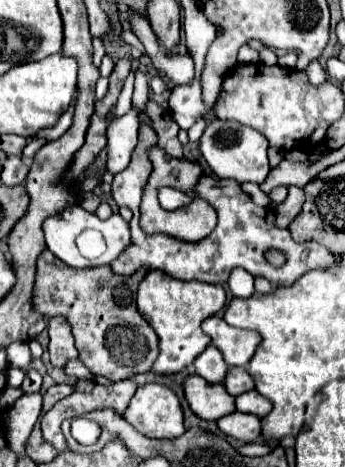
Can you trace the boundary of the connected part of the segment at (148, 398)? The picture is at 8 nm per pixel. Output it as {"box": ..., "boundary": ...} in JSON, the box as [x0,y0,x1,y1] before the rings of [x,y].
{"box":[123,383,183,439],"boundary":[[[161,383],[139,385],[123,417],[151,439],[175,439],[183,433],[179,397]]]}

